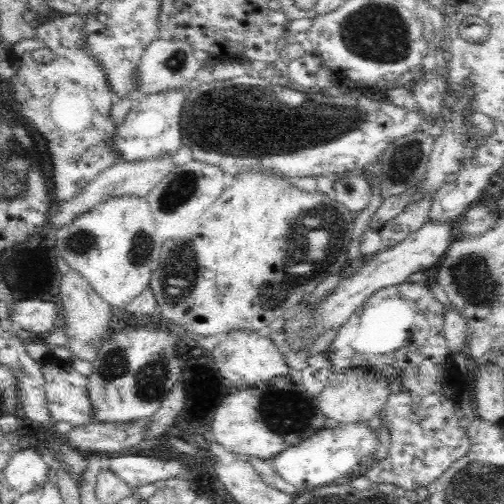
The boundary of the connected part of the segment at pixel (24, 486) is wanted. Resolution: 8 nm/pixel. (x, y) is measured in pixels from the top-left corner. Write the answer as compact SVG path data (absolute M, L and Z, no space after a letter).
M16 448L12 453L8 464L5 466L5 476L9 482L10 488L16 490L18 494L24 494L25 492L36 489L36 486L44 484L50 480L48 478L49 466L42 461L40 454L31 448Z

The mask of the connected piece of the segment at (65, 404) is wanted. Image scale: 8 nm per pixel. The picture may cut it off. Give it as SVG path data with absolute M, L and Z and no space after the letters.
M51 354L38 363L44 376L50 418L56 422L70 422L73 427L92 423L87 378L76 372L69 362L58 360Z

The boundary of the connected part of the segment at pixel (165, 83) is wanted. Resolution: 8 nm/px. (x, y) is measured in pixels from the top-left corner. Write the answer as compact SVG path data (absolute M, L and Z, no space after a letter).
M154 40L141 56L138 71L140 72L140 96L159 93L166 89L181 89L188 86L196 76L201 63L194 57L190 45L182 40Z

